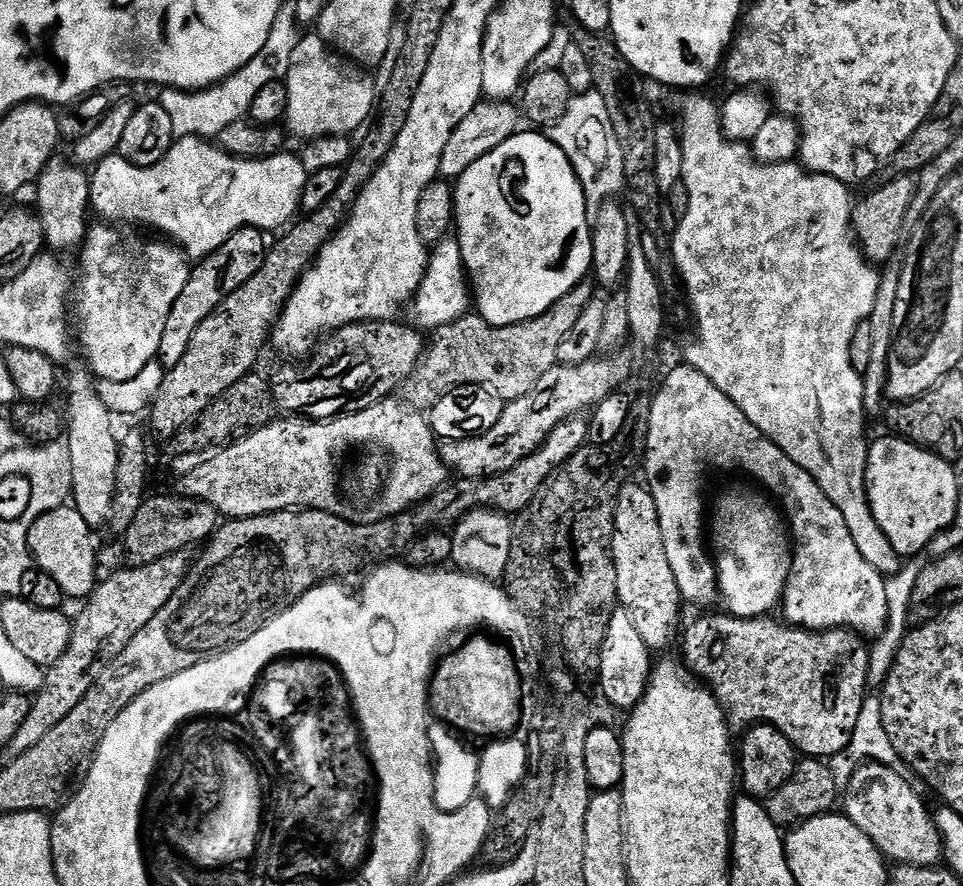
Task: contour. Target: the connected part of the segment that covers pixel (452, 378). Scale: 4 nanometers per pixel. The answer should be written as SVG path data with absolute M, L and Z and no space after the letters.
M585 278L578 286L574 286L574 290L570 290L570 294L562 294L562 298L558 298L558 302L554 302L554 306L550 306L550 310L546 310L538 318L530 318L521 324L495 328L493 324L486 323L479 314L469 314L458 318L453 324L442 326L438 329L437 336L440 337L433 344L431 341L430 347L422 357L423 362L406 381L409 398L417 400L418 403L425 404L425 406L431 406L448 389L461 384L473 384L484 388L505 402L530 394L534 390L534 386L538 386L542 374L546 374L551 368L556 367L558 345L562 343L562 338L566 338L570 329L576 325L582 310L586 310L588 303L593 300L592 288L594 289L593 281Z

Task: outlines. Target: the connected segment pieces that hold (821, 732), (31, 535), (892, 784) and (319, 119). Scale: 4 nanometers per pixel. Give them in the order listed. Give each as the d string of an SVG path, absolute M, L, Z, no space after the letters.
M700 614L689 626L684 636L682 660L687 671L710 689L733 729L744 730L754 724L772 724L786 734L786 738L790 738L797 753L808 758L829 758L845 748L854 734L869 689L867 668L870 648L865 637L847 628L810 632L807 628L794 628L779 619L743 620L731 614L708 615L712 614Z
M65 506L55 508L46 514L39 516L30 526L28 531L28 550L32 553L32 559L35 567L46 570L46 574L50 574L50 578L54 578L54 582L58 582L58 586L62 586L65 597L83 601L91 596L93 590L98 583L98 575L96 576L96 544L92 541L94 529L88 525L86 518L82 518L82 514L78 514L78 510L74 506Z
M865 763L847 780L842 792L842 812L848 817L876 849L897 865L913 864L930 868L941 863L944 844L936 829L933 813L920 801L912 784L895 768L877 763Z
M301 35L290 58L286 83L288 86L288 115L286 128L300 142L323 136L348 136L359 133L367 125L375 107L378 84L371 80L363 67L335 53L319 36Z

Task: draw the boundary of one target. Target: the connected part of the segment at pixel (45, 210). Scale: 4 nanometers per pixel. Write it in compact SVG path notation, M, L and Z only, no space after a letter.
M53 158L42 170L40 179L34 185L34 193L36 192L34 208L44 227L44 243L56 254L68 252L71 248L76 250L83 245L84 233L90 226L89 221L86 222L84 219L90 216L92 202L89 173L67 159L66 161L60 159Z

